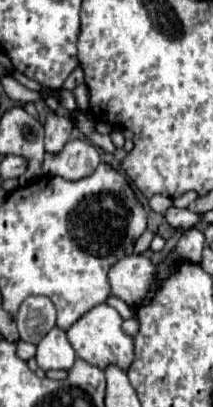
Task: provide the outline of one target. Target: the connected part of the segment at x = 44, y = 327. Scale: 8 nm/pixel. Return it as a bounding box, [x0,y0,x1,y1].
[18,297,56,345]

